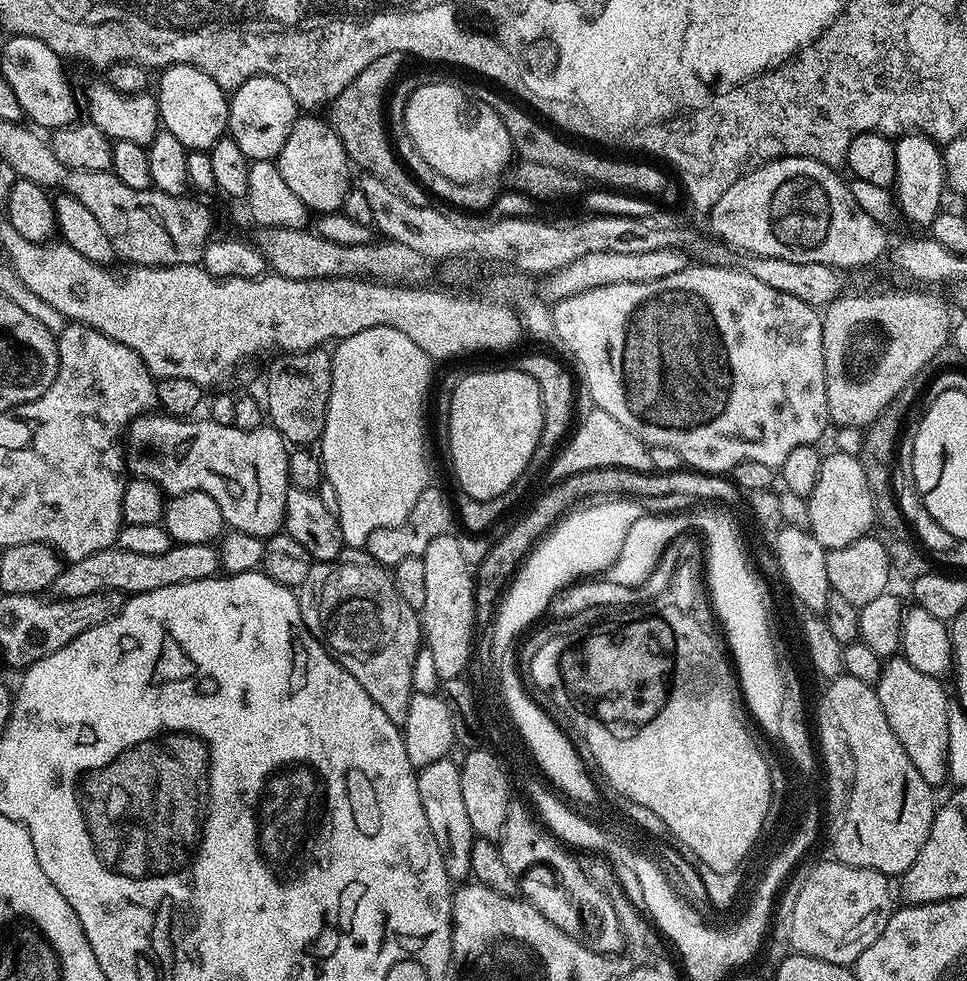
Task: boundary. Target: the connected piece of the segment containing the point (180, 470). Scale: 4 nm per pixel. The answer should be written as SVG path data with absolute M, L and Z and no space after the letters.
M167 414L137 416L126 428L124 462L133 477L154 482L169 497L187 492L210 494L222 510L222 518L229 529L254 534L261 538L275 536L284 528L284 511L288 483L289 445L275 428L265 426L254 430L238 430L232 424L219 424L207 418L181 418Z

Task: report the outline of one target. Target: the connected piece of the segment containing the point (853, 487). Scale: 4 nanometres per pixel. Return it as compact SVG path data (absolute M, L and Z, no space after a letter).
M832 450L820 462L818 482L814 482L814 490L808 497L808 531L822 542L825 550L850 546L850 542L858 542L869 535L877 523L876 507L870 494L870 486L866 482L866 470L862 470L859 456L842 454Z

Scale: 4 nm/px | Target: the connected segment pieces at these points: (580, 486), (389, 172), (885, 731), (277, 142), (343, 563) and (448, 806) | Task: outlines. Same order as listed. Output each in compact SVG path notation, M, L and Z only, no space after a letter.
M595 468L582 470L565 480L557 480L532 504L532 509L521 518L517 524L512 524L492 545L488 553L480 560L480 565L474 568L474 606L476 607L476 628L487 629L496 616L497 605L500 604L505 589L511 583L519 567L527 558L528 553L536 547L538 541L553 526L564 519L566 513L573 507L575 500L588 502L593 498L645 498L668 494L668 474L649 474L646 472L631 472L625 468Z
M391 52L382 54L382 58L369 60L365 68L360 69L358 78L338 94L330 105L330 123L338 134L342 146L346 150L349 161L361 169L361 173L376 176L386 182L395 192L402 194L406 202L413 206L429 206L430 196L423 184L404 167L399 156L394 151L390 133L386 127L386 99L384 95L392 84L392 79L400 72L400 63L406 60L405 53Z
M841 674L827 686L832 690L832 705L848 732L853 752L856 752L859 775L856 782L856 793L853 797L847 824L838 834L830 837L831 855L841 864L878 870L889 878L903 877L904 873L914 866L918 854L922 854L922 846L926 846L926 838L930 834L931 824L935 820L938 800L932 797L933 785L925 782L922 774L914 770L914 762L906 758L906 750L902 750L902 742L890 730L890 722L886 722L886 714L882 711L882 702L878 702L878 694L873 685L858 682L858 678Z
M251 76L242 86L231 89L228 101L227 135L238 142L242 154L251 162L254 160L275 160L282 146L286 146L286 138L290 138L290 130L294 126L298 109L290 90L278 82L278 78L269 76Z
M345 547L333 560L313 563L310 574L306 574L306 582L300 584L298 599L304 624L313 638L328 649L328 653L378 706L382 706L386 718L403 725L408 699L413 693L411 671L414 670L415 656L422 647L422 620L417 609L406 606L402 594L398 594L389 569L379 564L364 548Z
M449 758L430 762L417 771L416 781L418 798L422 798L422 811L426 814L426 822L430 822L430 834L434 834L434 842L438 842L438 850L442 854L442 866L446 866L449 881L467 881L472 875L470 850L474 833L462 799L459 764L455 764Z

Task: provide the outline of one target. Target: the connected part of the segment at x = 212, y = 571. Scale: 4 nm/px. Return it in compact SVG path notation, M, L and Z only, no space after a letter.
M173 543L166 554L130 554L130 550L122 550L113 546L106 550L98 550L98 554L90 554L90 558L71 561L61 567L58 578L54 578L50 592L53 597L62 600L86 598L86 594L99 592L123 592L135 594L162 590L162 586L178 586L186 582L211 580L220 568L220 557L212 544L178 544Z

